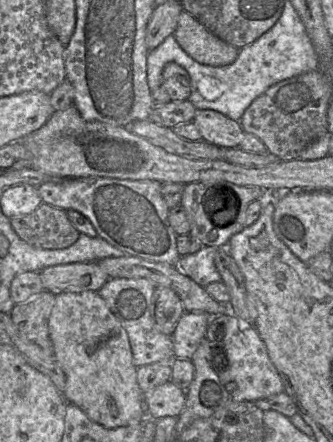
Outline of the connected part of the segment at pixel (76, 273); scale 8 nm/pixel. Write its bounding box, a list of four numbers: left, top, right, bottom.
[39,262,110,292]

